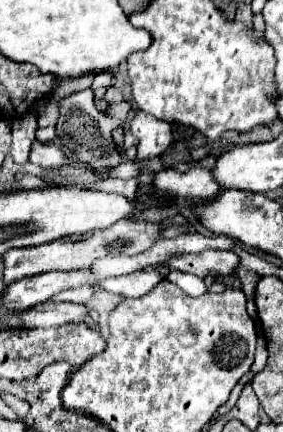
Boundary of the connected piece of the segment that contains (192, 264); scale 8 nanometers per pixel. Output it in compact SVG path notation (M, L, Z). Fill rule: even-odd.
M205 250L201 254L181 254L167 262L163 262L169 270L181 270L187 274L195 274L199 278L205 276L231 276L239 266L239 256L231 250Z

